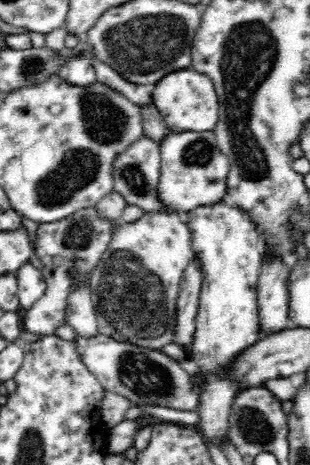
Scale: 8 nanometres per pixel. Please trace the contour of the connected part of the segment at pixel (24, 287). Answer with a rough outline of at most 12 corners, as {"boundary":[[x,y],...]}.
{"boundary":[[17,270],[20,307],[27,312],[46,291],[42,270]]}

